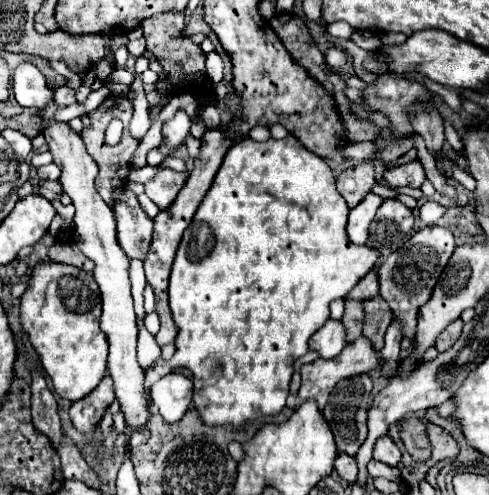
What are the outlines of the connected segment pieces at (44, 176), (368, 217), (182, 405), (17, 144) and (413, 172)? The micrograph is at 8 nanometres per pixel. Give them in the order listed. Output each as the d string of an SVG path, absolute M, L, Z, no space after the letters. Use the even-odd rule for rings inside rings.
M48 164L38 168L38 176L40 180L58 180L60 178L60 168L56 164Z
M368 194L356 208L350 210L348 218L348 236L354 244L366 244L368 240L368 228L374 220L374 214L378 206L382 204L382 198L376 194Z
M180 372L162 376L150 392L152 404L166 422L178 422L192 404L192 380Z
M4 130L2 136L12 144L14 152L16 152L18 156L26 158L26 156L32 152L32 142L30 142L30 138L26 138L22 132L18 132L18 130Z
M418 160L406 162L406 164L396 164L388 168L382 176L390 188L400 188L400 186L410 186L410 188L420 188L422 182L426 180L424 168Z

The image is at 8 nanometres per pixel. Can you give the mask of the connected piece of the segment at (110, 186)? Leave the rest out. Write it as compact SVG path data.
M104 100L104 104L100 104L96 110L92 110L92 112L88 114L88 118L90 118L90 126L82 130L82 140L84 140L84 144L86 144L88 154L94 158L94 162L96 162L98 168L100 168L98 178L96 178L96 190L98 190L98 194L112 206L112 192L114 192L114 188L124 186L126 180L128 180L126 176L128 176L128 172L130 172L130 156L132 156L134 150L138 148L138 140L134 140L134 138L130 136L130 132L128 132L128 122L130 122L130 120L124 120L124 134L122 134L122 140L120 140L116 146L106 146L106 142L104 142L104 130L106 130L106 126L108 126L106 122L110 122L110 120L114 118L114 110L108 108L108 100Z

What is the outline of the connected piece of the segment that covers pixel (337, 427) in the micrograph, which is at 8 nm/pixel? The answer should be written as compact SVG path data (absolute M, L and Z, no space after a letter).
M358 374L346 380L340 380L336 384L336 388L332 390L328 404L324 408L324 418L328 420L332 434L334 434L334 442L338 446L338 452L344 452L348 456L356 456L358 448L364 444L366 436L368 436L368 428L366 428L366 412L368 412L368 396L372 392L372 378L370 374Z

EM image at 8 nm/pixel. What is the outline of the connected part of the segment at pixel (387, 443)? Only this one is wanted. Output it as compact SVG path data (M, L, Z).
M382 436L374 446L374 458L378 462L384 462L384 464L390 464L390 466L398 466L402 454L400 454L398 446L390 440L390 436Z

